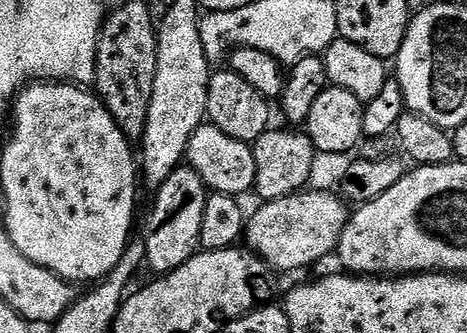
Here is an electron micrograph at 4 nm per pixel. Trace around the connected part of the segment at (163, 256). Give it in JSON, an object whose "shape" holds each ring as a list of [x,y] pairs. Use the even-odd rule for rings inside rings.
{"shape":[[[190,165],[176,168],[167,183],[158,194],[159,204],[151,215],[151,223],[155,232],[146,238],[148,268],[159,271],[160,276],[176,271],[185,261],[189,261],[200,250],[201,225],[205,222],[205,207],[209,188]]]}

